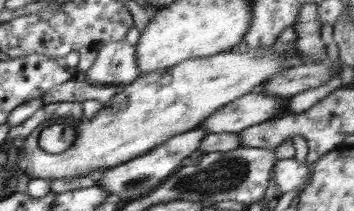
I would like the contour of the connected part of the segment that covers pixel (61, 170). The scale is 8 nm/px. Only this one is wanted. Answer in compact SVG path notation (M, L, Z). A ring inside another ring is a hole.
M297 41L288 43L282 50L279 50L286 52L285 54L284 52L277 52L278 49L274 46L242 53L226 51L209 57L194 57L178 63L176 66L142 73L132 83L122 84L122 91L116 92L112 99L103 102L104 107L94 117L91 117L88 121L85 121L85 119L71 121L71 124L76 128L76 139L66 151L46 153L36 142L37 132L30 134L25 139L24 146L19 149L16 167L30 180L37 178L50 181L72 180L88 176L89 173L94 171L113 168L121 165L121 163L130 162L142 154L148 154L150 150L161 146L170 138L200 126L200 123L204 122L206 118L237 97L257 91L259 85L270 79L275 73L287 70L285 63L290 59L301 59L301 55L297 52Z

